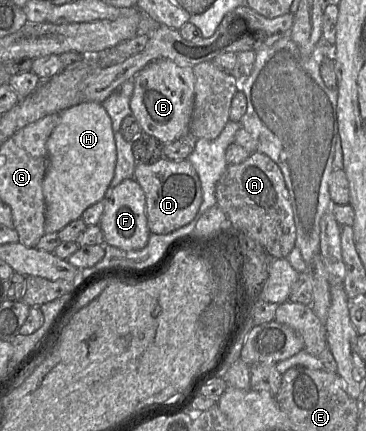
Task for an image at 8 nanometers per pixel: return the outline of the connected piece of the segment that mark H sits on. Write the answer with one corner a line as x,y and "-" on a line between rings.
83,102
60,112
58,124
46,143
46,171
43,195
46,206
45,233
58,233
70,222
82,217
89,206
102,201
115,174
117,150
112,121
102,104

